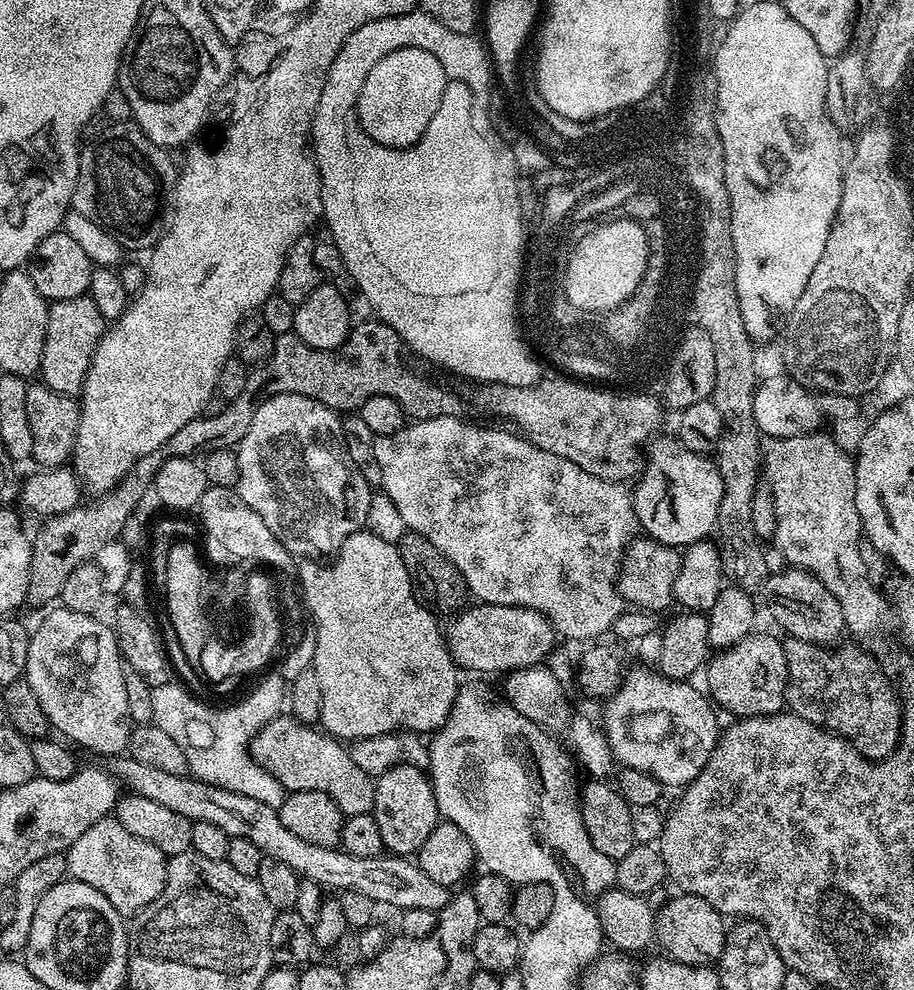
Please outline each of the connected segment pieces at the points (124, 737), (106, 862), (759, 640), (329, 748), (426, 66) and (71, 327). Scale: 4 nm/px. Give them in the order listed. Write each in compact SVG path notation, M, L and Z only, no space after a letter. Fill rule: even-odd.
M63 606L53 607L52 610L36 629L31 629L22 679L28 683L30 690L34 690L34 698L38 698L45 721L51 727L53 725L61 737L66 736L64 738L73 745L104 754L106 758L119 755L127 749L132 719L126 706L126 665L120 654L120 645L116 643L115 631L96 620L100 618L95 615L78 614Z
M112 814L94 822L86 834L80 835L78 842L68 847L66 859L67 875L78 882L86 882L86 886L94 886L94 890L103 894L110 906L125 918L134 917L150 906L166 886L168 857L158 846L150 846L150 842L128 833Z
M759 632L742 638L742 642L734 646L717 651L706 664L707 695L721 709L724 707L726 711L733 712L736 718L769 716L781 711L786 704L784 689L788 687L788 659L784 653L785 645Z
M288 714L276 716L258 730L250 751L267 772L282 782L285 793L318 790L334 798L338 810L345 817L372 811L376 789L374 777L354 763L354 758L350 758L348 748L341 741L311 723L301 723Z
M417 48L394 50L386 54L386 58L382 58L378 66L370 70L370 74L366 76L366 82L362 82L362 90L358 94L356 103L356 120L369 139L382 146L413 148L426 134L426 126L430 126L430 118L434 118L438 105L442 103L442 94L446 90L449 79L441 57Z
M86 294L78 298L51 301L46 318L46 346L42 346L39 379L46 386L50 386L50 390L76 396L84 387L94 350L104 337L105 331L106 321L102 318L102 313Z

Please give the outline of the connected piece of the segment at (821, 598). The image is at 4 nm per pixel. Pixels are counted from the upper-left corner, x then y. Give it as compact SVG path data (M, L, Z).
M782 568L782 571L771 575L768 592L772 608L779 624L788 632L791 639L810 641L811 644L828 646L835 643L841 633L845 633L845 618L838 600L826 589L826 586L810 573L793 568Z

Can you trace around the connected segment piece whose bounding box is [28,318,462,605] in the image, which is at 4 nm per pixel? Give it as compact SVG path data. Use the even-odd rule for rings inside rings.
M371 319L364 320L361 324L359 321L349 331L342 346L338 346L335 350L310 346L306 342L302 342L302 338L298 338L293 331L277 335L272 355L263 364L253 367L249 371L246 390L242 390L242 394L238 398L227 401L221 412L216 412L213 416L201 414L196 419L186 422L186 426L182 426L182 430L178 430L178 434L170 434L170 438L160 449L146 454L146 458L139 460L115 488L111 488L103 496L93 499L91 501L93 504L84 502L71 508L66 514L47 517L41 523L44 525L32 536L32 565L30 566L28 600L31 603L49 603L48 605L51 605L59 597L62 586L66 586L66 578L70 578L70 574L74 574L74 570L78 570L78 566L89 563L93 557L105 551L113 542L119 541L120 532L123 530L126 520L130 518L133 511L141 507L142 501L145 499L143 497L144 488L151 489L153 487L158 470L169 456L196 458L219 448L235 449L246 434L246 430L250 430L250 422L254 422L254 414L258 410L258 406L262 406L262 402L266 402L271 396L297 392L306 398L317 400L319 404L325 404L327 408L331 408L337 414L352 414L360 409L362 402L366 402L366 398L386 394L386 398L394 398L394 402L398 402L398 406L402 406L405 417L411 418L413 421L442 418L443 416L460 416L462 410L460 410L459 394L451 392L446 385L439 384L438 381L431 380L430 377L423 376L420 372L415 372L408 365L407 358L404 357L406 345L398 333L380 319Z

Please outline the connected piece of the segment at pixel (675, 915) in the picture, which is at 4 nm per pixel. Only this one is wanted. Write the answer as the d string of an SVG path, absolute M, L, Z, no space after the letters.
M687 894L673 895L656 912L655 939L665 953L679 964L712 966L719 961L724 949L726 920L710 902Z

